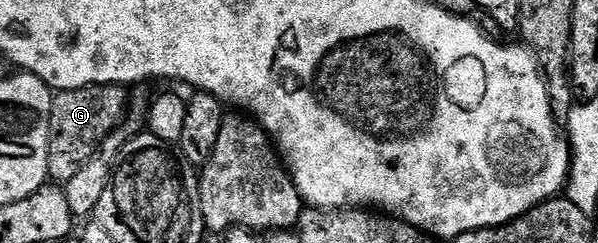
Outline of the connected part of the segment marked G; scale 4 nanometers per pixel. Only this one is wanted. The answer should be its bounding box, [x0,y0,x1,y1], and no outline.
[48,84,130,186]

